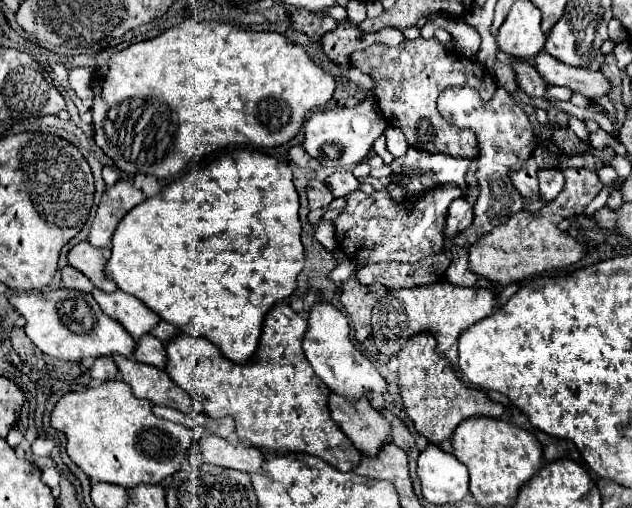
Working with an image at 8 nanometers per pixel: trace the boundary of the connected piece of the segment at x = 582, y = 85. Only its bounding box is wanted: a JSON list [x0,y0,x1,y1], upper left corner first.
[534,51,610,97]

